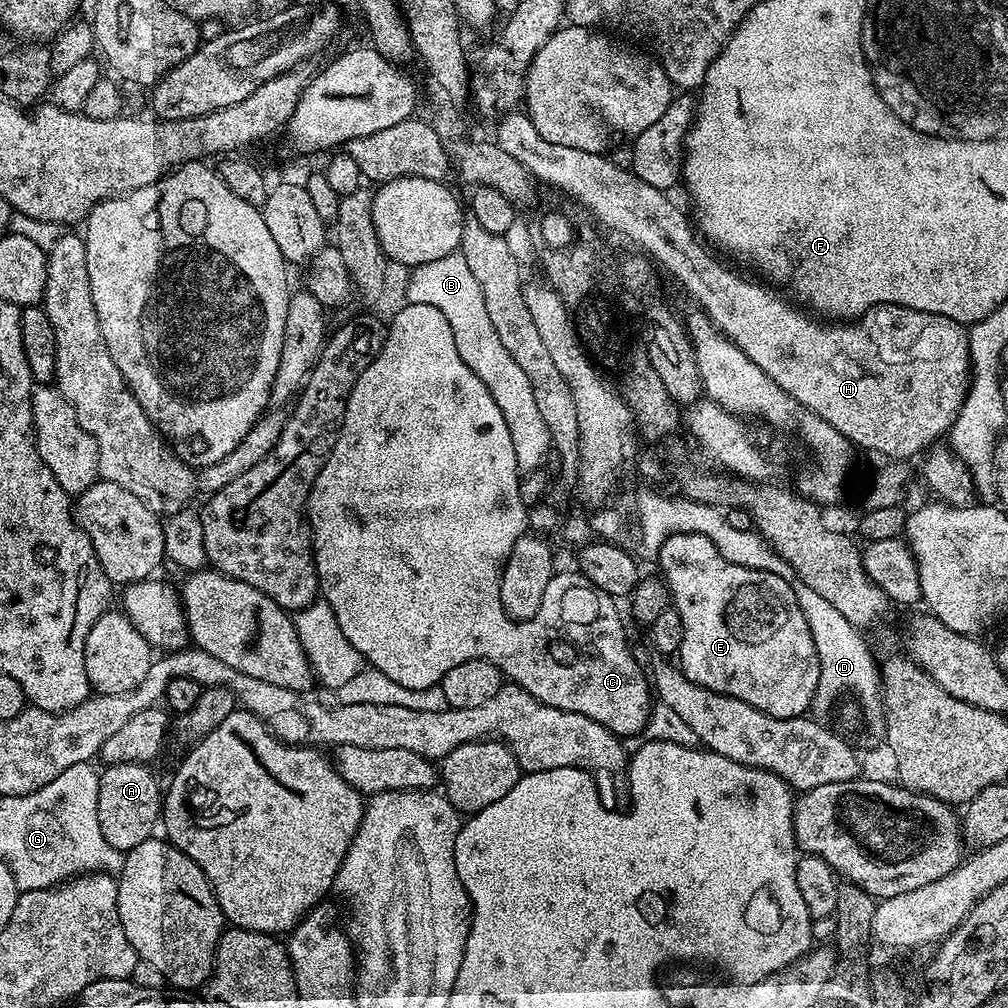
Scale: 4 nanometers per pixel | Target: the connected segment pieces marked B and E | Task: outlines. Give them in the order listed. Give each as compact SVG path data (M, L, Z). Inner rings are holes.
M457 250L446 254L446 258L434 258L434 262L417 264L411 269L408 285L404 292L407 303L425 304L442 310L446 322L450 322L450 330L454 330L454 346L458 346L458 354L462 354L462 362L486 382L486 390L498 402L498 410L502 410L502 418L506 418L506 426L510 430L510 442L514 442L516 466L521 473L536 472L553 455L554 449L550 430L546 430L538 405L534 403L534 389L526 374L519 368L518 362L510 358L506 346L494 334L494 325L486 314L486 302L482 298L482 286L478 286L474 274L470 270L466 258Z
M678 534L661 546L658 553L659 575L668 585L671 607L682 618L682 646L678 653L678 665L686 678L708 690L730 698L740 698L754 710L770 714L774 718L803 716L813 707L820 663L806 626L806 614L798 606L796 590L787 579L764 568L750 568L747 564L726 562L718 554L718 546L702 534Z

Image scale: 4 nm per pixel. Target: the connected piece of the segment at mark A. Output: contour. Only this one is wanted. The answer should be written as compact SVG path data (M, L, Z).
M109 764L100 772L98 782L98 827L102 829L102 838L114 846L122 854L134 850L134 846L142 846L142 842L153 839L155 830L162 820L162 784L156 781L153 769L147 764Z

